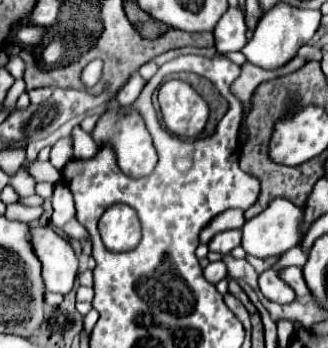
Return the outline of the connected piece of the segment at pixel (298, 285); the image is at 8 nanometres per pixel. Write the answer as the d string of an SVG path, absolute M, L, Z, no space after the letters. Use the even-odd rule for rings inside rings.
M284 267L284 269L278 271L278 275L280 275L280 279L284 279L296 291L298 297L304 297L304 295L310 293L308 287L306 287L306 283L304 283L300 267Z

